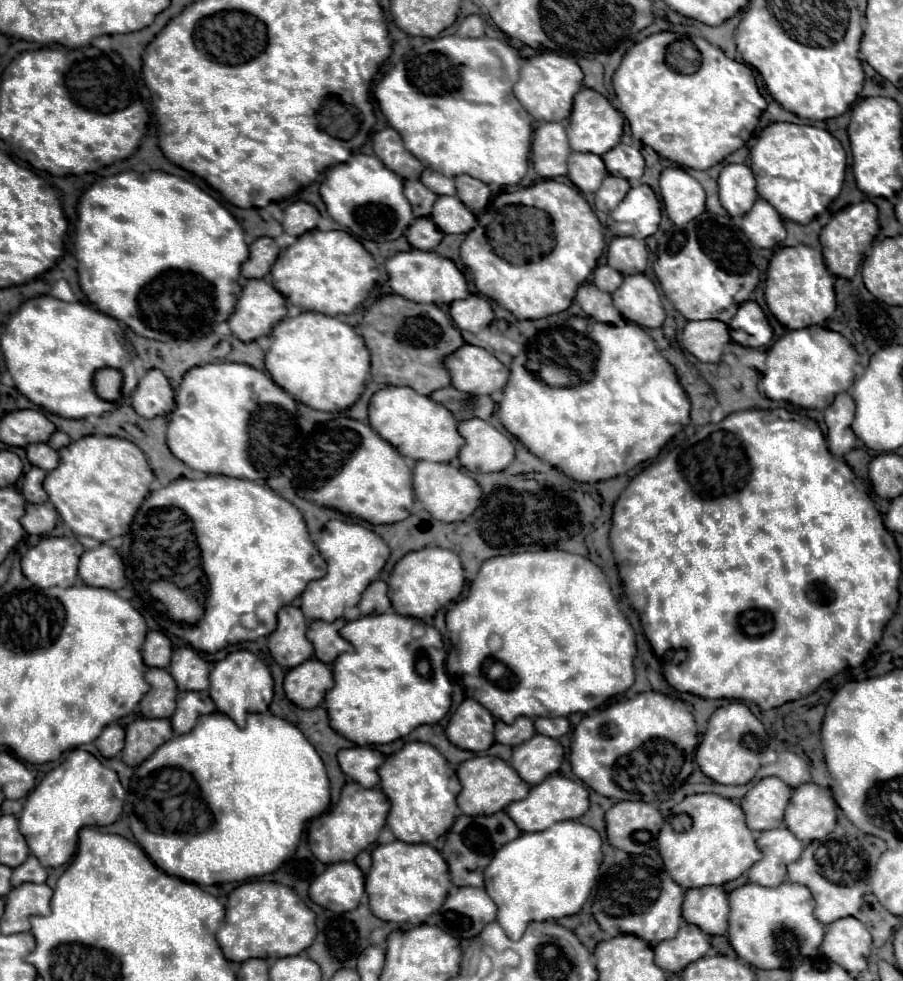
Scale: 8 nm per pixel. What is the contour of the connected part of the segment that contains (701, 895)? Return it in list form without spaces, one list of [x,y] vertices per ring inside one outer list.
[[[720,886],[690,888],[684,896],[682,916],[710,936],[724,936],[728,930],[728,894]]]

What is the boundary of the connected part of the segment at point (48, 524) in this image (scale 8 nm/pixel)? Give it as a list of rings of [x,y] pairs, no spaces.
[[[46,502],[46,504],[28,504],[26,514],[22,516],[20,524],[24,526],[24,530],[28,534],[42,536],[42,534],[48,534],[48,532],[54,530],[56,518],[58,518],[58,512],[50,502]]]

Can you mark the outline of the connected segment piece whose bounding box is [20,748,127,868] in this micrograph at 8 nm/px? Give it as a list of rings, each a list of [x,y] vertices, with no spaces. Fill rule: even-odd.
[[[74,748],[66,754],[64,762],[61,762],[52,771],[44,776],[44,780],[28,794],[26,806],[20,816],[20,832],[24,834],[32,854],[40,860],[42,866],[46,868],[56,868],[66,864],[78,844],[78,830],[84,826],[108,826],[118,820],[122,814],[123,804],[127,796],[127,791],[119,781],[118,775],[113,770],[105,766],[98,758],[94,758],[90,752]]]

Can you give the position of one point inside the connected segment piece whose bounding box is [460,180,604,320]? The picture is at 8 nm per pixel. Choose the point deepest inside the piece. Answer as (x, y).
(545, 287)

